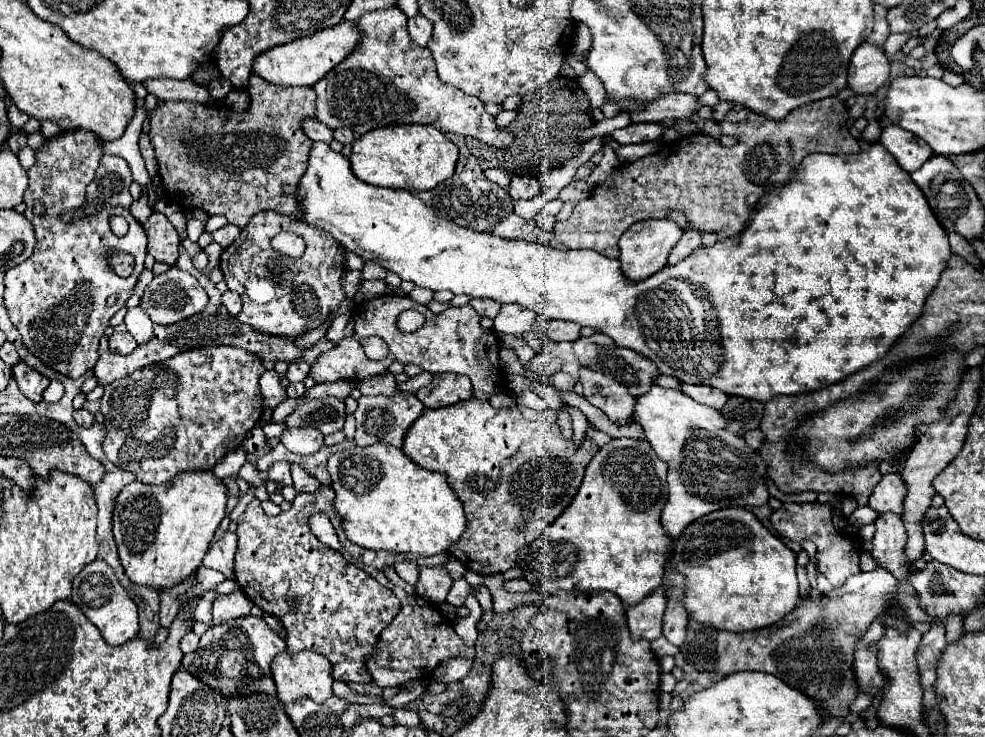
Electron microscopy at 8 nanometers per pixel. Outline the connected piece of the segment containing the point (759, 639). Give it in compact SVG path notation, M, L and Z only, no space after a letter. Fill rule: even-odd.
M874 568L872 572L850 576L842 586L818 600L800 600L790 614L772 626L746 634L720 632L714 670L726 676L740 670L774 674L788 686L812 698L824 718L844 718L850 714L850 706L860 694L854 678L854 652L858 638L892 602L900 602L912 622L928 620L926 612L916 604L916 592L912 592L908 580L900 584L884 568Z

